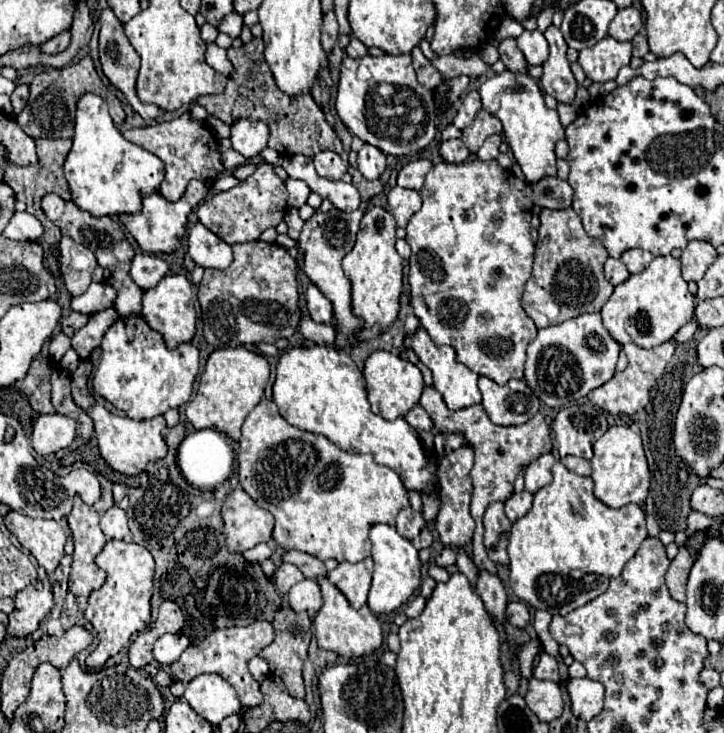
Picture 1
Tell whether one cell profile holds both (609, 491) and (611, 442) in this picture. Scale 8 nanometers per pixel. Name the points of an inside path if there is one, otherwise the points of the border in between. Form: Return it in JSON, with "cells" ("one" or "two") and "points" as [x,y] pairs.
{"cells":"one","points":[[618,462],[610,459]]}

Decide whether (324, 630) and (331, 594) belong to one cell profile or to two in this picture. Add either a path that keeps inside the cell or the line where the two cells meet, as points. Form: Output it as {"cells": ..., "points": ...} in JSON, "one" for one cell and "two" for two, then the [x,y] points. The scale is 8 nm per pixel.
{"cells":"one","points":[[331,613]]}

